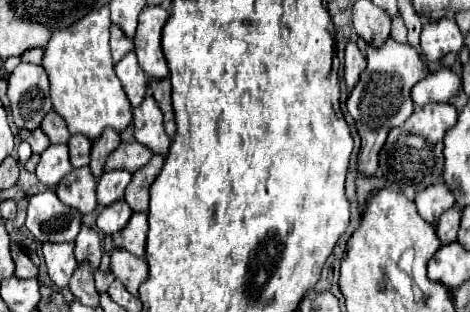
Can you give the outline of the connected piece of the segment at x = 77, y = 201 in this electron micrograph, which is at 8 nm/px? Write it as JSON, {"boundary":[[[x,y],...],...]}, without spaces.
{"boundary":[[[83,166],[81,170],[69,172],[69,174],[57,184],[55,194],[57,194],[57,198],[59,198],[63,204],[79,210],[81,214],[89,214],[89,212],[93,212],[95,206],[97,206],[95,186],[97,186],[97,182],[95,182],[89,166]]]}

